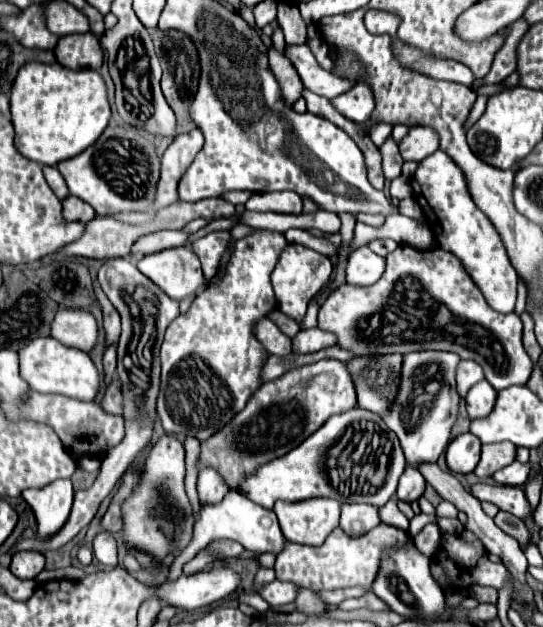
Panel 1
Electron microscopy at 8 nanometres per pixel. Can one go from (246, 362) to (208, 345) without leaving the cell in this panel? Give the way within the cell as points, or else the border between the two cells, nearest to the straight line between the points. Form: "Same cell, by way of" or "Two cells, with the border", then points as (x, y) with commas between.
Same cell, by way of (239, 352)

